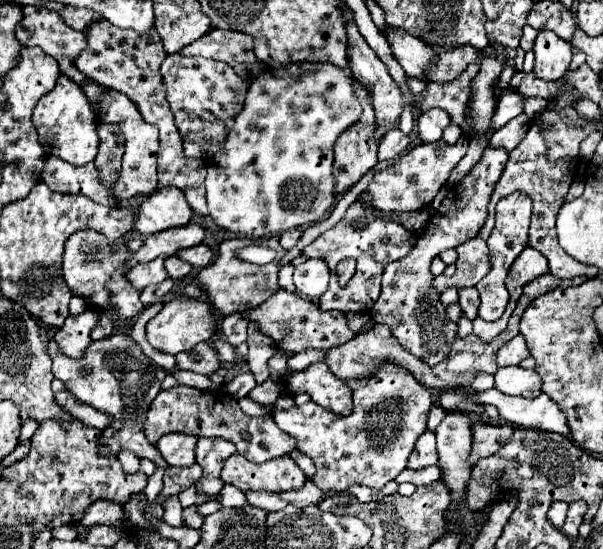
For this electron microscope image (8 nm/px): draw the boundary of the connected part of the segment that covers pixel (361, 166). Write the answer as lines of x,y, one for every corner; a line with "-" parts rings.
360,81
354,83
354,95
358,97
360,105
362,105
362,115
360,119
350,125
350,129
346,129
344,135
338,137
336,145
334,145
334,151
336,151
336,159
334,159
334,177
336,177
336,193
342,195
344,191
348,191
354,183
358,183
376,163
378,163
378,145
380,145
380,139
374,137
374,125
376,125
376,115
374,115
374,107
370,103
362,103
366,99
370,99
370,91
364,89
360,85

